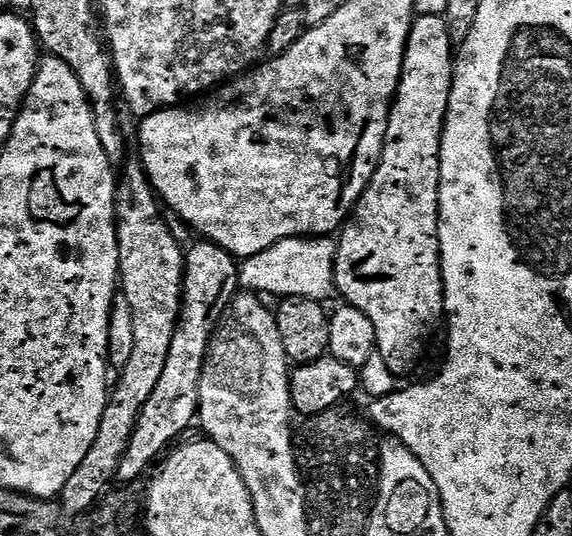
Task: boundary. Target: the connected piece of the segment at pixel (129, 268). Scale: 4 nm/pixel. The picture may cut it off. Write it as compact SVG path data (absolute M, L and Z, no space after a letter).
M128 160L122 166L115 190L115 230L119 244L118 284L121 295L129 299L129 308L133 310L133 355L129 355L129 363L118 374L119 386L110 390L101 427L97 439L93 439L93 447L89 447L89 455L81 459L81 467L77 467L77 471L69 475L69 483L65 483L61 509L66 516L67 513L71 517L90 514L112 488L111 480L118 478L129 439L145 403L149 403L149 395L153 395L153 387L161 380L161 371L165 371L169 347L173 347L173 335L183 309L185 249L179 246L163 213L164 206L151 186L142 160Z

